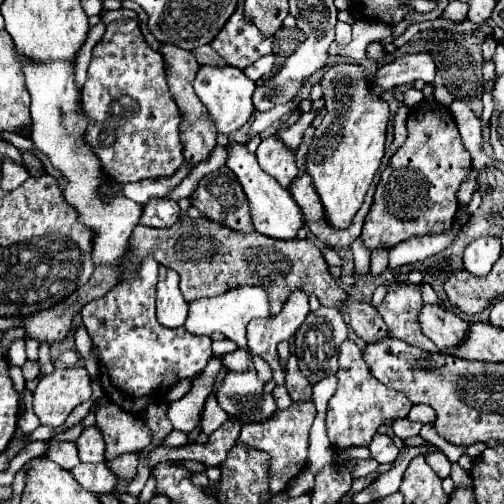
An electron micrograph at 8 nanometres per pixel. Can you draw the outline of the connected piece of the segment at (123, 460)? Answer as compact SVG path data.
M126 453L126 455L118 457L116 461L108 463L108 467L110 467L114 473L118 473L118 475L122 475L122 477L126 477L126 479L132 479L134 473L136 473L136 467L138 467L138 457L132 455L132 453Z

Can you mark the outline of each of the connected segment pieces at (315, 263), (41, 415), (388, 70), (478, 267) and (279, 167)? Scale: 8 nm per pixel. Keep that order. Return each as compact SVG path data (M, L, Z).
M186 215L172 227L164 229L138 225L132 233L132 247L138 261L152 255L160 265L178 271L180 291L188 303L202 297L222 295L224 291L238 289L242 285L258 285L268 293L270 317L276 317L288 295L294 289L302 289L306 293L316 293L322 305L348 307L350 327L366 343L378 343L390 337L382 317L370 303L348 305L348 297L328 273L328 265L312 239L266 239L266 235L258 235L258 231L242 235L242 231L230 231L230 227L212 223L206 217L192 219Z
M82 365L54 369L34 391L34 413L42 425L60 427L72 409L90 401L90 397L90 375Z
M408 53L402 55L386 65L380 67L380 71L374 75L372 87L376 95L382 95L382 91L392 89L396 85L406 85L422 79L424 83L434 81L436 75L436 63L430 53Z
M478 237L464 251L464 267L472 275L488 275L492 265L500 257L500 239L496 237Z
M276 137L262 139L258 151L256 151L260 167L272 175L282 187L288 189L290 179L298 177L298 167L294 161L294 153Z

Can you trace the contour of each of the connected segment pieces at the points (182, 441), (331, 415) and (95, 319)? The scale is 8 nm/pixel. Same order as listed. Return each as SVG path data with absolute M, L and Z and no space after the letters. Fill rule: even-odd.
M172 431L164 441L162 445L168 445L168 447L180 447L180 445L186 445L190 443L192 439L186 435L186 433L180 433L180 431Z
M344 343L340 347L340 369L336 373L338 377L338 389L334 397L328 401L328 413L326 413L326 431L328 439L334 447L360 447L370 445L370 439L378 433L378 427L386 419L402 419L408 415L412 403L406 399L406 395L386 389L374 375L370 375L370 369L366 367L366 361L362 359L362 351L356 347L356 343Z
M152 257L144 259L142 269L138 271L136 279L118 283L104 297L86 303L82 309L82 319L88 329L88 335L100 351L100 383L102 383L106 395L112 399L112 403L116 403L118 407L122 407L124 411L128 411L136 417L140 417L144 413L144 407L148 403L156 403L156 401L164 399L164 393L168 393L168 389L174 383L178 383L180 379L200 375L212 357L212 347L210 347L212 339L210 337L193 335L184 327L168 329L156 321L154 291L156 291L156 281L158 281L158 267L160 265Z

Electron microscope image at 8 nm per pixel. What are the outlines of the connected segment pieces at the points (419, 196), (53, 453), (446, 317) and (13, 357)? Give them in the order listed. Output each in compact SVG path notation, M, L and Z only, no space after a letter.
M416 105L410 111L408 117L408 139L404 145L394 153L388 167L384 169L376 193L374 203L370 207L370 213L366 215L364 229L362 229L362 241L368 251L374 251L378 247L392 249L402 241L408 241L410 237L422 237L422 235L436 235L448 231L458 215L458 189L462 181L468 179L472 171L472 157L466 151L458 127L450 115L450 111L444 105Z
M50 439L48 457L54 459L54 463L58 463L64 469L74 469L80 463L78 453L76 453L76 443L72 443L72 441L54 441L54 439Z
M424 303L418 313L418 323L422 333L426 333L436 343L436 347L442 349L458 345L468 331L468 323L440 303Z
M18 339L12 343L8 351L8 363L22 367L26 363L26 351L24 351L24 339Z

